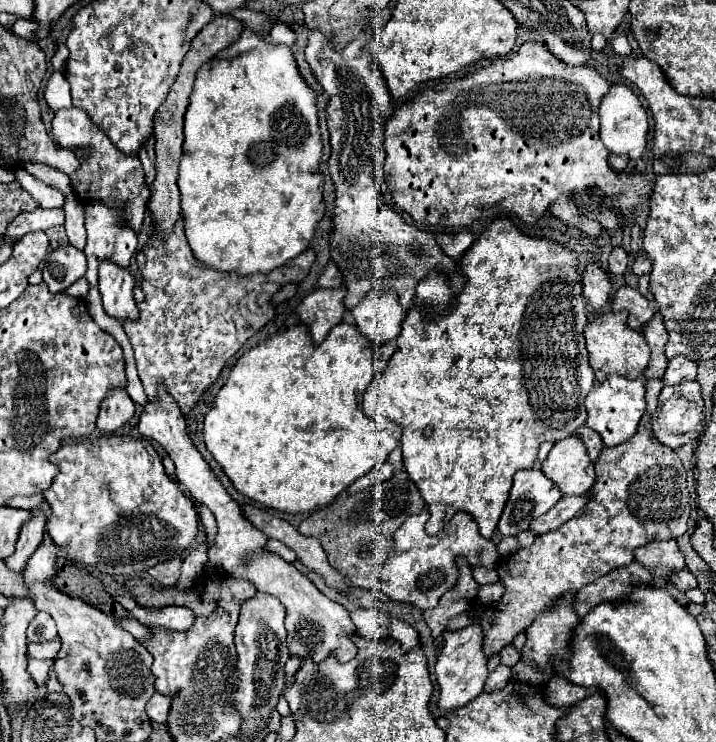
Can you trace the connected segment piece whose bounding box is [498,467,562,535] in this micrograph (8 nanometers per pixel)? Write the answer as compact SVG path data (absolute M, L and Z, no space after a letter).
M540 467L520 469L514 475L510 497L498 521L498 531L502 535L518 535L520 531L526 531L530 521L548 513L560 497L560 489Z

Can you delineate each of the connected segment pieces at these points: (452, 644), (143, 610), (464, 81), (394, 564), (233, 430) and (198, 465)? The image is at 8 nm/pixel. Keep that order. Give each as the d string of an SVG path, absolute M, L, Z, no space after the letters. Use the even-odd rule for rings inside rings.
M468 625L464 629L442 633L442 647L438 649L438 661L436 661L436 681L440 685L438 705L444 713L470 703L478 695L478 691L484 689L484 683L488 679L488 667L486 667L488 659L482 651L482 641L484 633L480 625Z
M118 595L113 598L122 607L128 609L140 623L156 629L170 629L170 631L188 631L194 621L196 613L186 605L166 605L166 607L142 607L132 597Z
M526 41L526 43L520 45L520 49L510 59L502 59L502 61L490 65L490 67L480 69L478 73L466 75L462 79L454 79L440 89L430 89L430 91L418 93L412 99L406 99L406 101L398 103L398 107L394 109L392 117L386 123L386 141L384 141L386 159L384 159L384 167L382 167L396 207L402 209L404 213L408 213L416 223L426 223L426 225L442 225L442 227L470 225L472 221L476 221L480 217L486 217L490 207L496 207L498 213L514 213L526 225L534 225L548 211L550 203L556 201L556 197L560 197L562 193L572 193L576 197L582 197L584 193L590 193L594 187L598 187L598 189L604 191L606 197L620 195L620 203L614 203L614 207L616 207L616 213L620 213L620 217L622 217L620 223L624 223L626 217L634 215L636 207L640 205L640 197L652 193L652 185L644 177L638 177L638 175L618 177L618 173L612 173L608 163L606 163L610 151L606 151L604 143L598 137L598 123L600 123L598 121L598 105L600 105L602 95L606 95L606 91L608 91L608 81L602 79L592 67L568 65L568 63L560 61L558 57L554 57L546 49L544 43Z
M424 509L424 513L412 515L396 531L394 549L388 555L386 563L382 565L382 575L380 575L380 589L388 597L398 601L408 601L420 609L436 607L440 597L446 591L456 587L456 581L458 581L456 557L464 555L470 567L484 567L484 569L496 569L502 559L496 543L478 533L476 521L466 511L458 511L438 535L428 535L424 531L424 525L428 519L430 519L430 513Z
M300 323L246 351L204 419L204 443L234 487L264 507L302 513L330 503L368 469L384 463L400 445L402 427L390 419L370 419L362 409L364 389L374 379L376 355L364 333L350 323L332 327L322 343L314 343L310 329Z
M164 399L162 403L146 403L146 411L140 417L138 431L166 449L166 453L172 457L176 465L176 477L180 477L180 483L186 487L186 491L214 513L218 521L218 537L214 541L214 547L208 551L210 563L234 575L236 579L250 581L256 587L256 591L274 595L286 607L290 653L296 653L302 659L312 657L314 661L322 661L330 651L336 651L338 659L350 661L356 655L356 647L348 639L348 635L356 633L356 627L348 611L342 605L330 601L326 595L322 595L310 583L310 579L304 573L300 573L292 563L284 561L278 555L270 555L270 551L266 549L268 537L242 517L240 505L228 495L226 487L220 483L208 461L202 457L202 453L194 447L192 439L188 437L184 417L178 411L178 407L174 407L174 401Z

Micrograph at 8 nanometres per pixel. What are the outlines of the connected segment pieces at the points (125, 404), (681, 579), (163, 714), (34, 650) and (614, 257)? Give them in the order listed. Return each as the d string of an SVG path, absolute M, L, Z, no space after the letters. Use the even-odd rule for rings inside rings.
M112 391L100 407L96 420L97 428L103 433L114 433L134 415L134 401L126 391Z
M686 569L686 571L674 571L672 579L670 579L680 591L688 591L688 589L694 589L698 587L698 581L694 579L694 575Z
M156 693L148 705L146 705L146 713L152 721L156 723L166 723L168 721L168 713L170 713L170 705L172 705L172 697L170 695L162 695Z
M60 639L52 643L28 643L26 659L54 659L60 647Z
M614 247L608 261L610 261L608 263L610 273L612 275L622 275L626 271L626 265L628 265L628 253L622 247Z

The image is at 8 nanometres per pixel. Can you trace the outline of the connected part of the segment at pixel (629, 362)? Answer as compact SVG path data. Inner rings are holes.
M604 313L592 323L586 325L586 349L590 355L590 367L600 383L604 383L610 375L622 375L628 379L636 379L644 373L650 359L650 349L640 331L632 331L626 321L626 313Z

